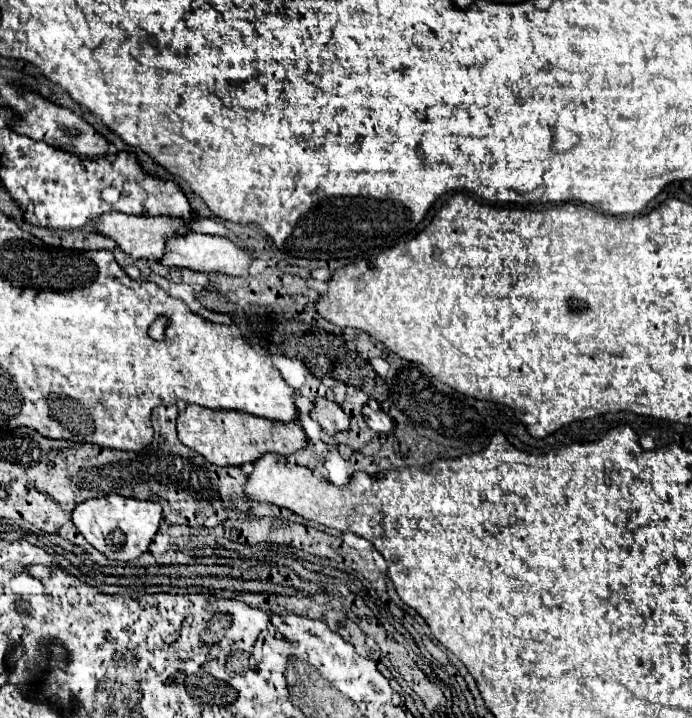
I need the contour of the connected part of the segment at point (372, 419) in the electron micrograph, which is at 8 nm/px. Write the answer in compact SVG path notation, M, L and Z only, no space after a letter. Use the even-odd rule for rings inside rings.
M368 404L364 406L364 418L366 418L366 424L374 430L374 432L378 432L378 434L394 434L394 420L388 416L388 414L384 414L382 410L372 410Z

